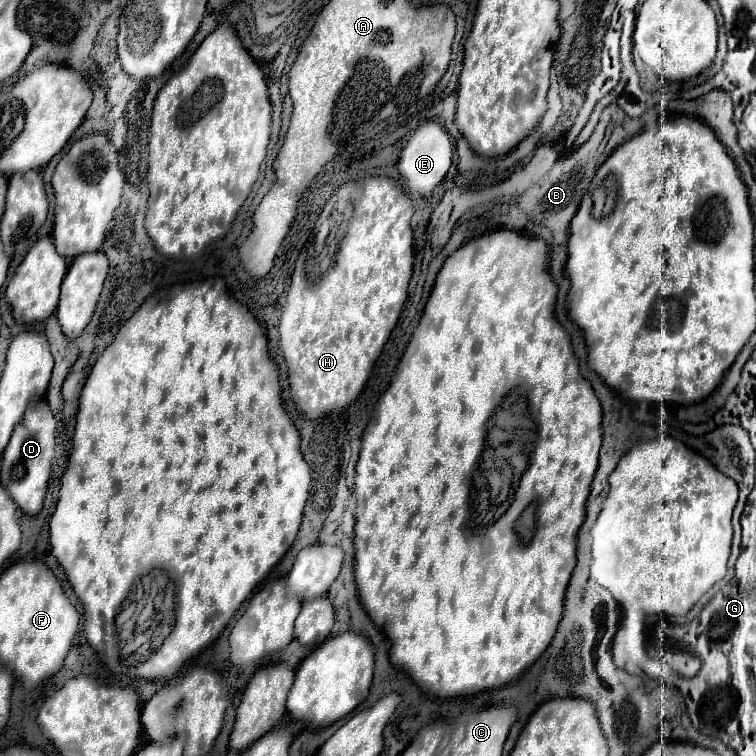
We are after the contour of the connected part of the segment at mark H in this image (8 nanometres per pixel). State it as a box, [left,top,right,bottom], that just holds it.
[280,177,414,419]

